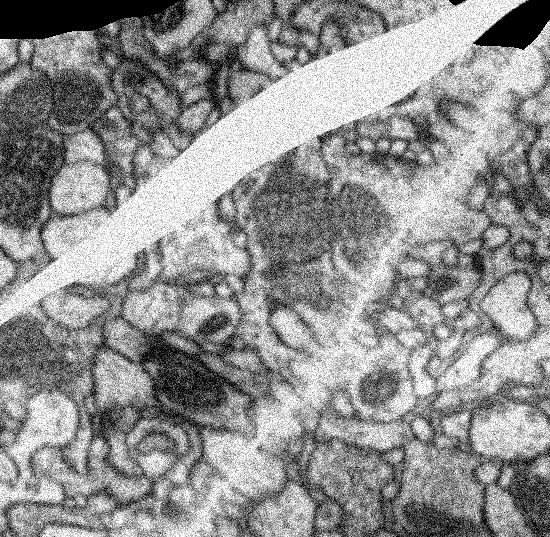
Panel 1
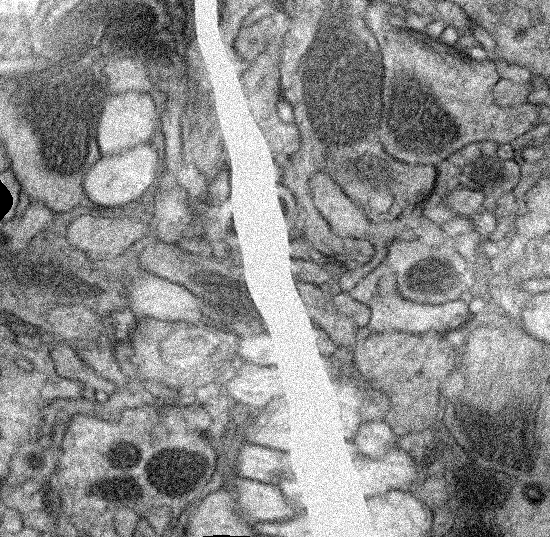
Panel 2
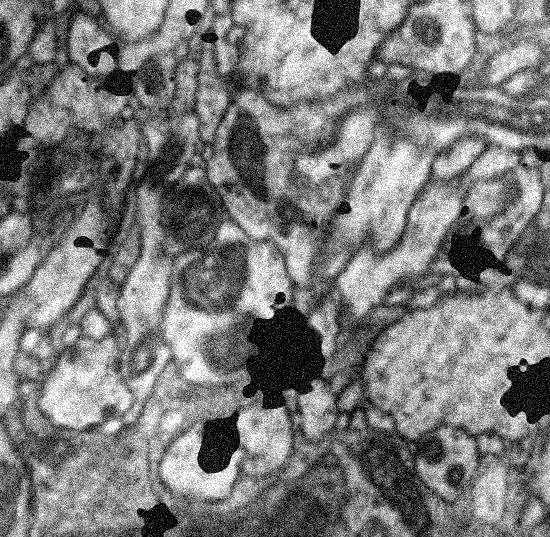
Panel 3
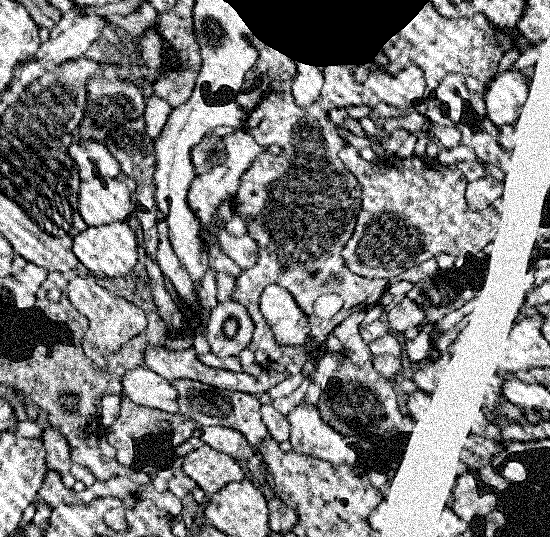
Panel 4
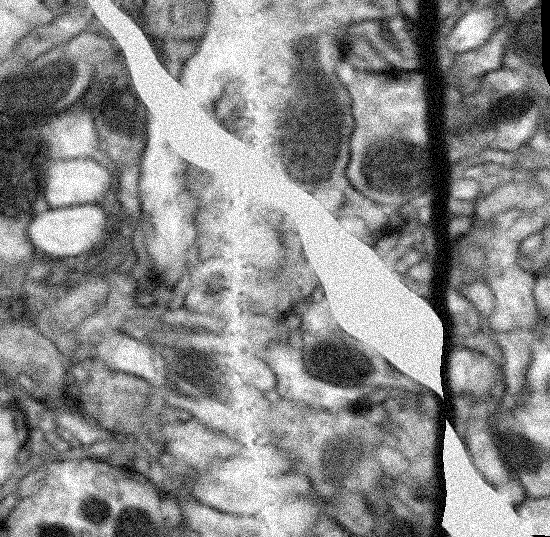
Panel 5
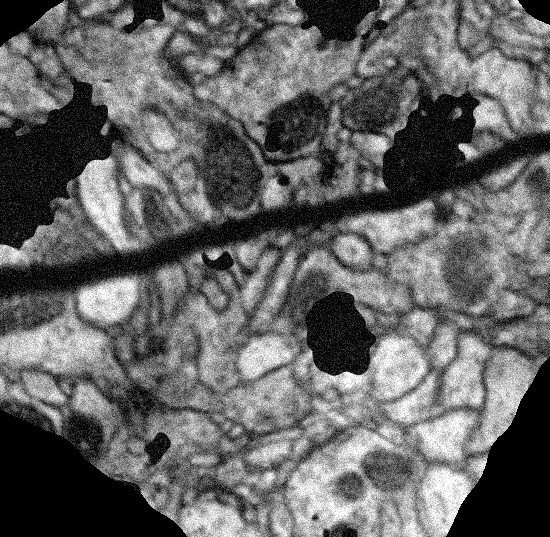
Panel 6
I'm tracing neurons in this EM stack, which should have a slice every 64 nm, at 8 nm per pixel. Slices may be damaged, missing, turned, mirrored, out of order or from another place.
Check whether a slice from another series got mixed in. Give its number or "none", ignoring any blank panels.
3

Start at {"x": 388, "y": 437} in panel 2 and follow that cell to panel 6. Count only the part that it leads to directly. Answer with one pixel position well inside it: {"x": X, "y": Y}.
{"x": 442, "y": 348}

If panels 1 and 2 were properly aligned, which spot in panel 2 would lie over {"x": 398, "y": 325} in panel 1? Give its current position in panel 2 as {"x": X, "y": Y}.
{"x": 442, "y": 215}

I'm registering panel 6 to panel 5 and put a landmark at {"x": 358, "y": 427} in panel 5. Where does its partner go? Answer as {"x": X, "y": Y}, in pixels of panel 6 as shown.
{"x": 457, "y": 234}

